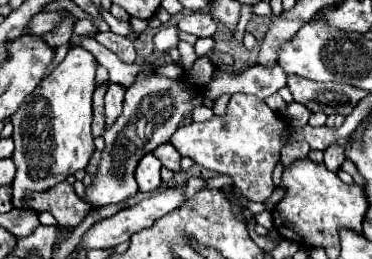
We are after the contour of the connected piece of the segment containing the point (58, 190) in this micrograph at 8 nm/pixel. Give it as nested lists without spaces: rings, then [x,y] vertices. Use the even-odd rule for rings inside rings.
[[[67,181],[55,185],[49,191],[35,193],[35,197],[27,193],[25,201],[37,211],[49,211],[57,219],[57,227],[61,229],[75,229],[91,211],[87,203],[77,199],[73,185],[69,185]]]

